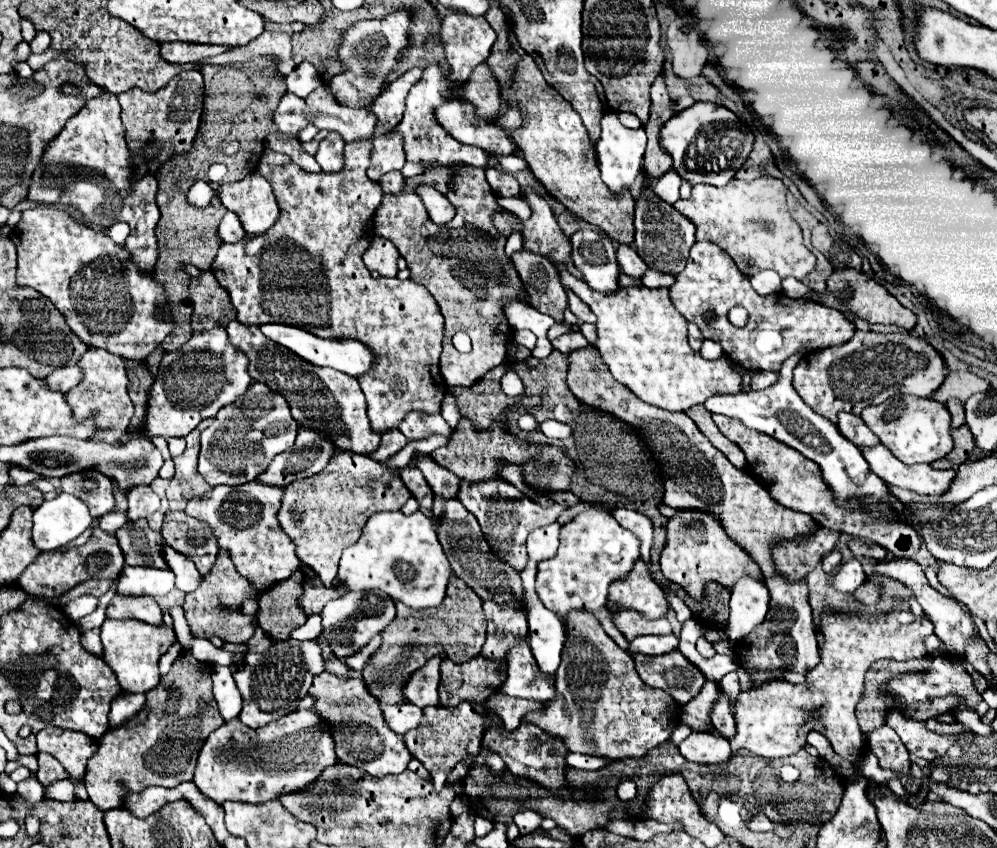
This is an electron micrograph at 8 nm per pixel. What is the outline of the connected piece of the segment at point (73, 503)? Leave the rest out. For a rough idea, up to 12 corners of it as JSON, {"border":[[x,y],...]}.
{"border":[[62,492],[36,508],[32,538],[46,552],[88,530],[92,516]]}

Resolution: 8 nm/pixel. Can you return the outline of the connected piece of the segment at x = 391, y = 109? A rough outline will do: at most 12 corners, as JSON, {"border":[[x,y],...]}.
{"border":[[420,68],[394,80],[368,109],[378,116],[374,136],[398,126]]}

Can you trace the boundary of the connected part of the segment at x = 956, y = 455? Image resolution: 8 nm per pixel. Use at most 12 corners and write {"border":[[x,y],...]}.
{"border":[[966,424],[954,428],[950,458],[960,466],[972,458],[976,440]]}

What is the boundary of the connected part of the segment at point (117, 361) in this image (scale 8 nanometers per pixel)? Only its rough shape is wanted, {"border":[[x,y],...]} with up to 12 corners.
{"border":[[88,348],[66,392],[90,440],[120,444],[134,414],[124,358]]}

